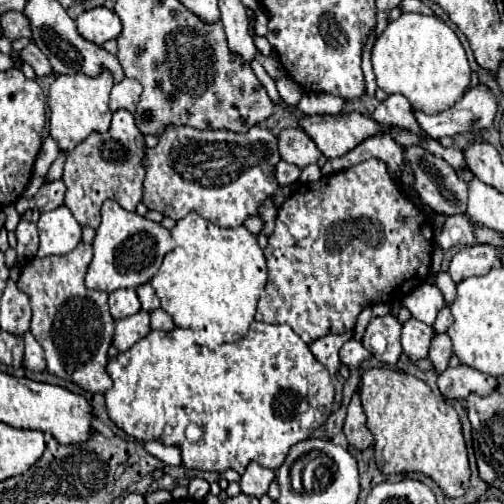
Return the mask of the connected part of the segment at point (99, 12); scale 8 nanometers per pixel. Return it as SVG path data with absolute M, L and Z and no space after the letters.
M95 7L91 11L83 11L83 15L77 17L77 31L95 45L117 39L121 29L119 17L107 7Z

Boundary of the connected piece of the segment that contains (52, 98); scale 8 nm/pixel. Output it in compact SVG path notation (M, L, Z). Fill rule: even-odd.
M103 69L99 75L89 77L83 73L75 75L57 75L49 89L49 129L51 137L59 143L61 151L69 153L73 151L81 141L89 137L89 133L99 131L105 133L111 125L111 109L109 109L109 93L113 87L113 75L111 71Z

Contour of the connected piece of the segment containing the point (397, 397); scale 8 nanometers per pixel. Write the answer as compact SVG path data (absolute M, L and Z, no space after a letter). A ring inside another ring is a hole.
M389 367L381 369L367 369L359 377L359 395L363 403L363 411L367 415L367 429L373 433L373 449L377 467L385 475L395 473L425 473L429 475L447 497L461 497L469 487L469 461L467 449L461 433L461 423L453 405L449 405L443 397L437 397L431 387L417 379L415 375L395 371Z

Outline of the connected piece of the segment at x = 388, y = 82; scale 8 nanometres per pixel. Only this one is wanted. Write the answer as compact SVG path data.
M401 13L401 17L391 21L377 37L371 63L377 85L387 95L401 93L409 99L413 109L425 113L439 113L455 105L471 81L471 69L461 41L435 15Z

